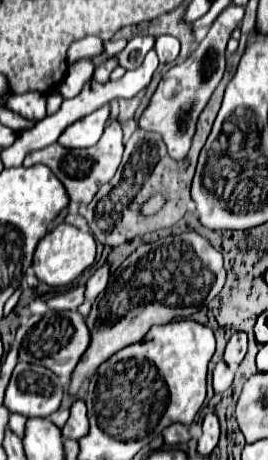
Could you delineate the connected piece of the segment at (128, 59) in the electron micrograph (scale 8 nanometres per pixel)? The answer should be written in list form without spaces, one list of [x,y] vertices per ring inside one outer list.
[[[136,35],[136,37],[132,37],[128,41],[128,45],[120,53],[114,55],[118,65],[126,70],[138,68],[140,61],[154,47],[154,41],[156,41],[156,37],[152,37],[152,35]]]

